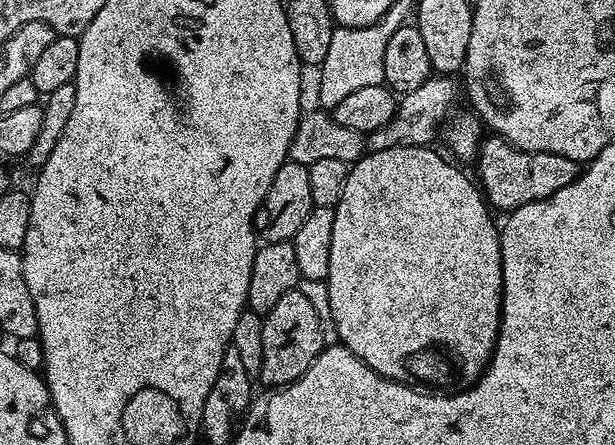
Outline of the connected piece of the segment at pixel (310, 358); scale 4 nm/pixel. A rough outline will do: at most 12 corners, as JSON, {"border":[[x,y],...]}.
{"border":[[283,293],[263,316],[260,382],[294,383],[327,344],[311,301]]}

